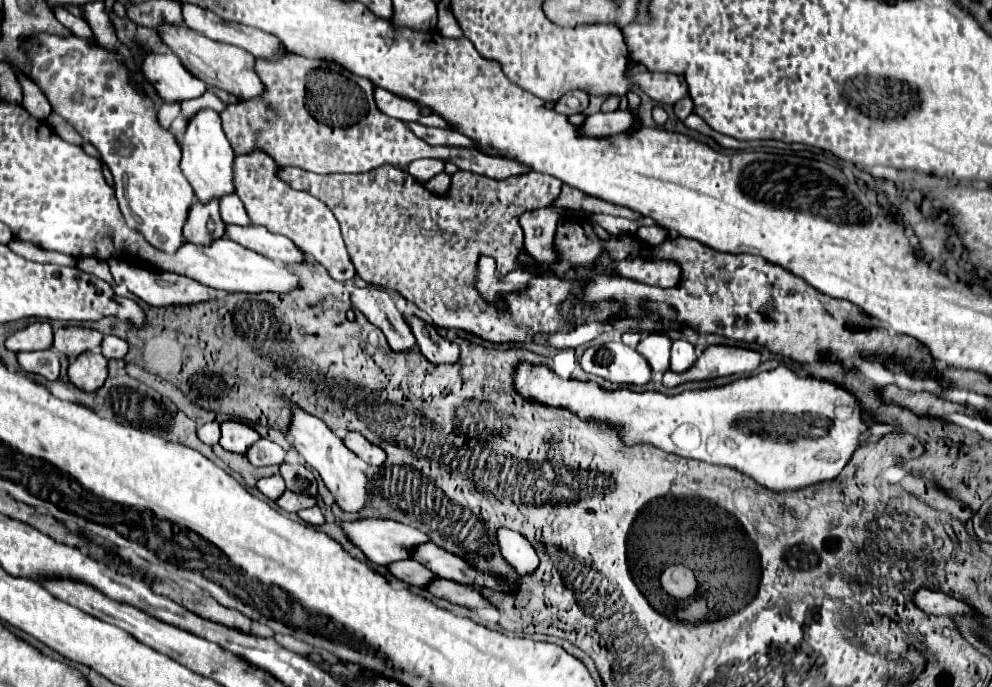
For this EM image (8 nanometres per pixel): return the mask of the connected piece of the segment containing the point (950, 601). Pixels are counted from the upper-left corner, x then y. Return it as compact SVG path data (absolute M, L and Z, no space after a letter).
M919 588L913 594L913 602L917 608L921 608L927 614L935 616L953 616L953 614L973 614L973 610L963 604L961 600L955 600L939 590L929 590L929 588Z

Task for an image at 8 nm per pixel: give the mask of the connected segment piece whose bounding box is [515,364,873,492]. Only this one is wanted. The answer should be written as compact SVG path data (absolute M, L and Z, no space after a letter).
M521 364L515 370L515 388L525 398L535 398L537 402L549 406L563 406L581 418L597 418L615 424L619 428L621 440L627 444L645 442L683 458L695 458L717 466L731 466L775 492L797 490L837 478L845 464L851 460L853 452L859 448L859 436L865 434L873 424L851 392L825 380L797 376L787 366L779 366L771 372L759 372L721 388L665 396L659 392L633 392L629 388L607 392L593 382L563 380L547 366Z

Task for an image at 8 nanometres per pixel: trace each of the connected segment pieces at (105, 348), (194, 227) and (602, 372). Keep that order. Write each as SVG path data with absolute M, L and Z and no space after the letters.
M105 336L101 342L101 354L107 360L119 360L127 354L127 342L117 336Z
M193 204L191 208L191 216L187 218L187 224L183 228L185 240L197 246L209 246L211 244L211 236L207 232L207 222L213 220L217 224L217 228L225 228L221 216L219 216L219 204L207 204L207 208L203 208L203 204Z
M609 342L605 346L589 346L581 356L581 368L613 384L651 382L649 362L623 342Z

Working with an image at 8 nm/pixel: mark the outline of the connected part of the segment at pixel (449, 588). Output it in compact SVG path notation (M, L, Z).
M439 580L439 584L431 584L431 588L427 588L433 596L449 600L453 604L459 606L467 606L467 608L493 608L491 602L487 602L487 598L475 590L475 588L467 588L459 582L453 580Z

